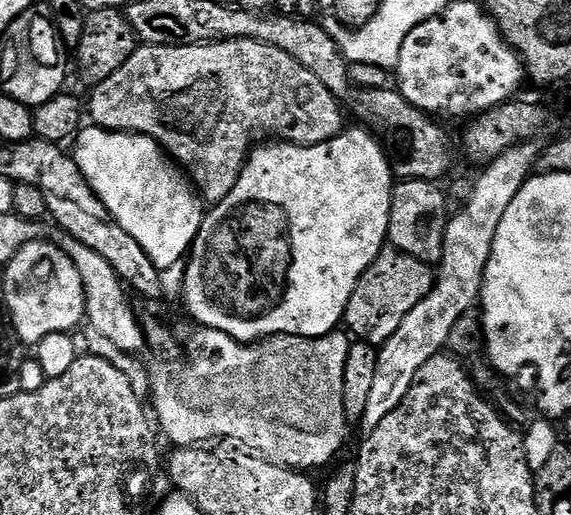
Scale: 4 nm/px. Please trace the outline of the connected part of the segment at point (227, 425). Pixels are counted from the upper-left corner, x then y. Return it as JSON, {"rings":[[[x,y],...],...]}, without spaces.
{"rings":[[[335,329],[330,334],[321,335],[315,339],[299,335],[272,335],[269,339],[252,343],[242,343],[239,339],[233,339],[219,331],[206,331],[203,336],[202,344],[199,345],[198,352],[195,353],[191,363],[186,363],[183,367],[168,372],[167,375],[157,376],[155,374],[152,379],[152,400],[154,399],[155,411],[153,414],[156,416],[157,426],[160,431],[160,426],[162,426],[163,433],[174,442],[175,448],[206,445],[211,441],[218,441],[214,439],[226,439],[222,441],[233,441],[235,444],[261,455],[269,463],[290,467],[294,471],[303,473],[313,472],[313,467],[322,467],[337,457],[338,450],[341,449],[342,442],[346,439],[346,430],[348,430],[344,413],[344,369],[348,365],[348,353],[352,339],[345,330]]]}

